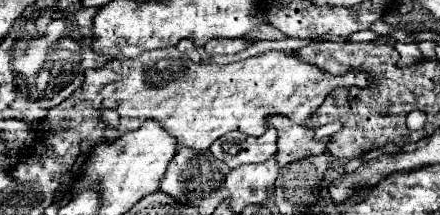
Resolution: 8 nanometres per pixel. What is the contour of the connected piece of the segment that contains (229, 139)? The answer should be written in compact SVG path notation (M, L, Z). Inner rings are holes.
M231 131L217 139L209 151L229 167L241 167L245 163L261 163L277 153L277 131L271 131L271 143L255 137L247 137L239 131ZM267 147L267 151L265 151Z

